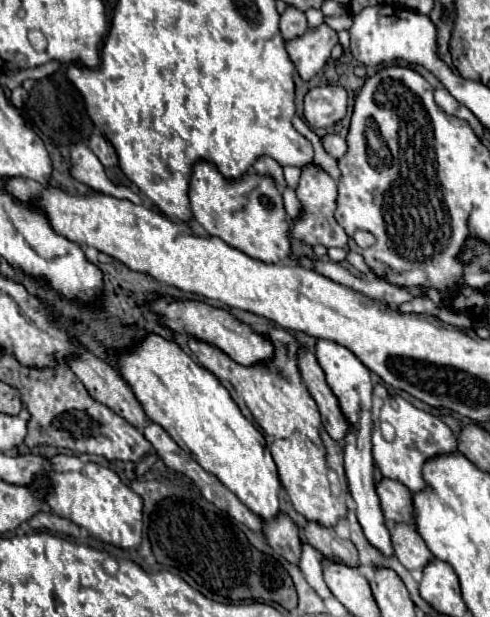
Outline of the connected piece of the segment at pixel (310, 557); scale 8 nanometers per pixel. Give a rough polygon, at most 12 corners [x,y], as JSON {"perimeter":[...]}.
{"perimeter":[[300,542],[298,566],[308,584],[322,596],[330,590],[322,578],[320,552]]}

